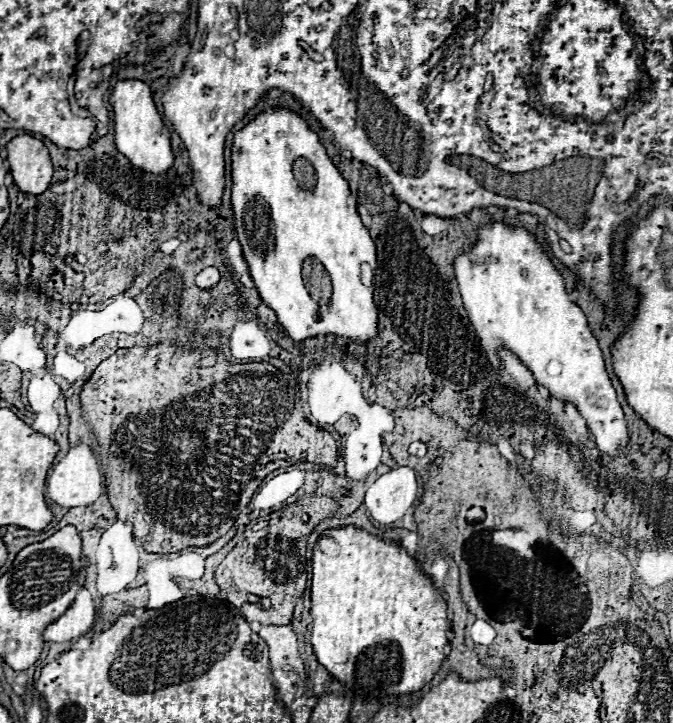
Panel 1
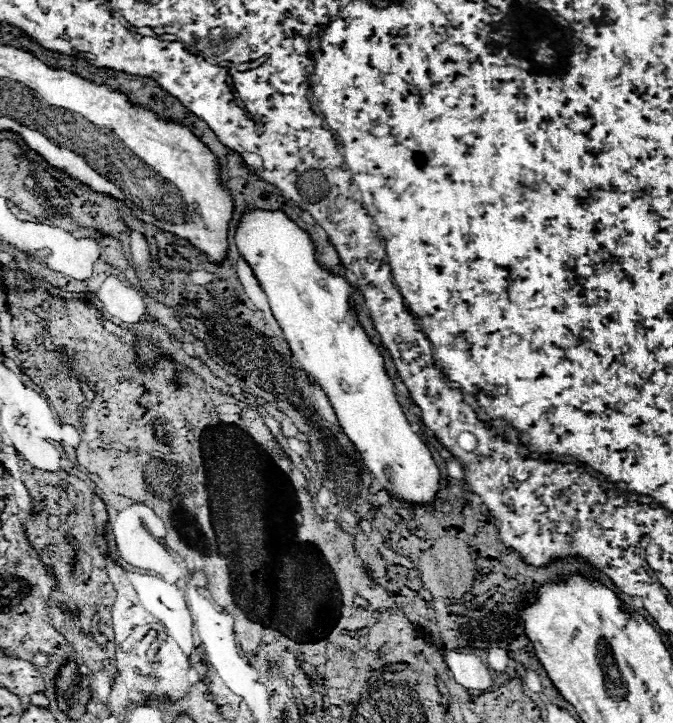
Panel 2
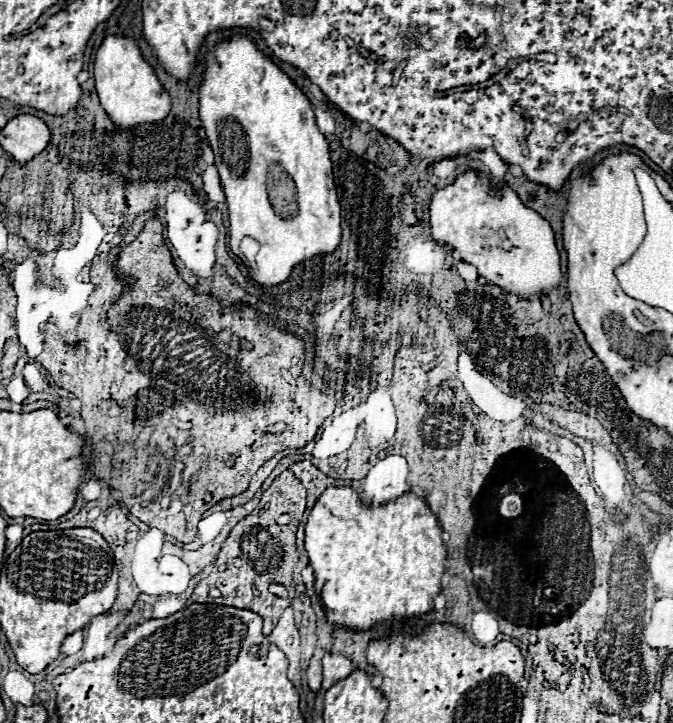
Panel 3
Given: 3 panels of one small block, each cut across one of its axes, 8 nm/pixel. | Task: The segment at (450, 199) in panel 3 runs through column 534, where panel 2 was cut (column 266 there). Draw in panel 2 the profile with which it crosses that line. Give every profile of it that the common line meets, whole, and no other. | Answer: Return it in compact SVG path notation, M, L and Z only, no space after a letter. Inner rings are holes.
M246 212L234 240L258 278L300 368L324 390L344 434L362 454L382 490L402 502L432 506L440 486L440 470L432 452L412 432L386 374L384 358L358 324L356 312L352 312L350 284L318 264L310 236L284 212Z

